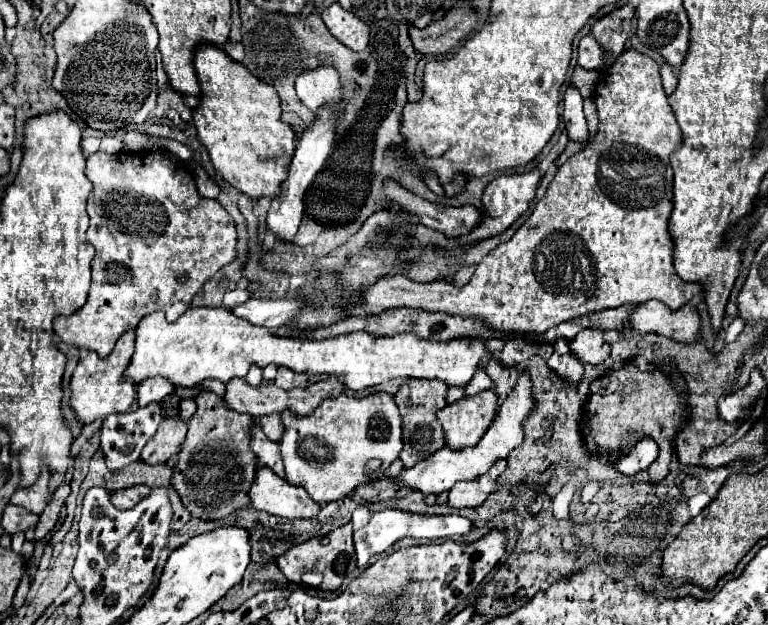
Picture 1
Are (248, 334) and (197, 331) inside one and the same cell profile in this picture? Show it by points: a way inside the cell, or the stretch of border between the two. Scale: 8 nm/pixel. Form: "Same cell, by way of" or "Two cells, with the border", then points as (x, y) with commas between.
Same cell, by way of (224, 326)

